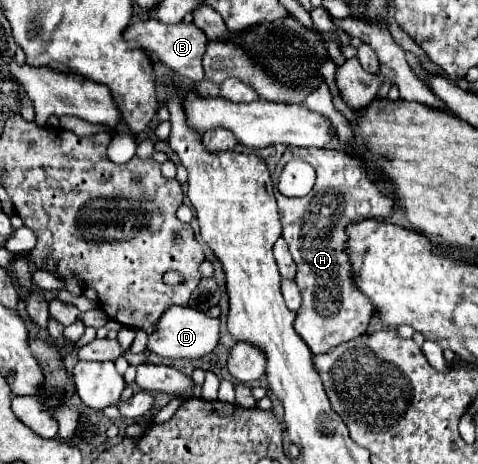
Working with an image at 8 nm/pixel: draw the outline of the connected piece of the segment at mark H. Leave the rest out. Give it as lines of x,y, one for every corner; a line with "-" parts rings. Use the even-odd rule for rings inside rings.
289,146
277,162
271,180
279,204
283,238
289,244
293,260
297,260
295,282
303,296
303,306
295,318
295,330
313,354
323,354
351,338
365,334
375,314
375,306
371,306
371,300
355,286
355,282
351,282
351,260
347,258
345,230
351,222
359,222
365,218
389,218
393,214
395,200
381,192
381,188
373,182
363,162
355,154
347,154
341,150
-
295,156
313,164
317,172
317,182
311,194
303,198
285,198
277,190
277,178
285,162

